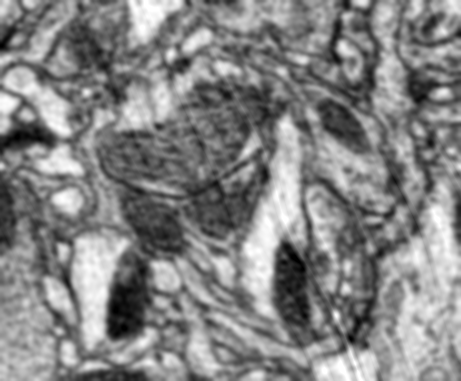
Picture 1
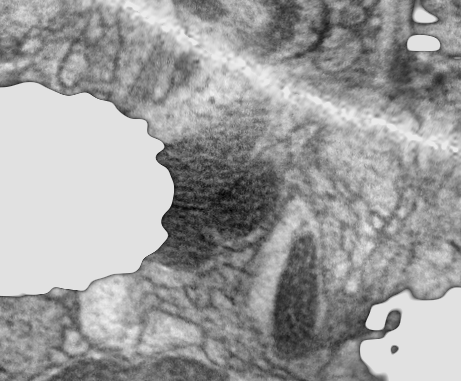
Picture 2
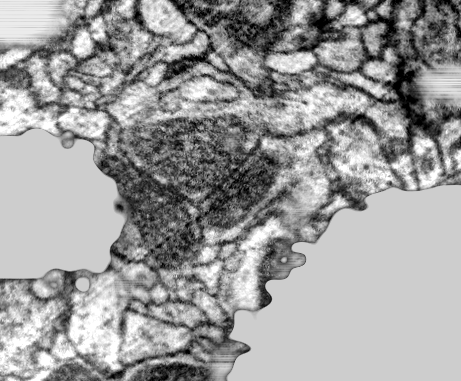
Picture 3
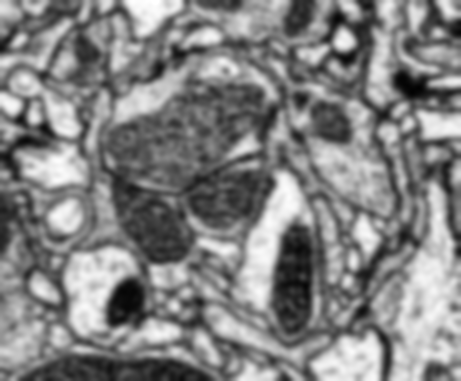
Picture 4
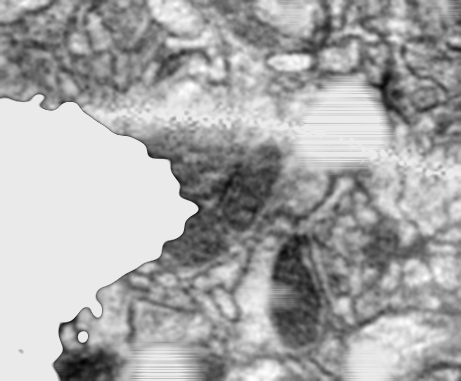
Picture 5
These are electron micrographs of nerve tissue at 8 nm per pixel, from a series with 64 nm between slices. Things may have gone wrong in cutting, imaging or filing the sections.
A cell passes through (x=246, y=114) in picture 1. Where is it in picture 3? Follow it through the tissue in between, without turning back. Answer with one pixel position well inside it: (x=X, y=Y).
(x=192, y=151)

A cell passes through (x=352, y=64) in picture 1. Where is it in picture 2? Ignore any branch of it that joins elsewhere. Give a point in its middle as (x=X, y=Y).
(x=336, y=38)

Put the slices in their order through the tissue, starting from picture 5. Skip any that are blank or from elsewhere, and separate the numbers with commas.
5, 3, 2, 4, 1

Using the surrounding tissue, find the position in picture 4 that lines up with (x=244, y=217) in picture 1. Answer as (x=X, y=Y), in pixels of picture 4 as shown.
(x=247, y=208)

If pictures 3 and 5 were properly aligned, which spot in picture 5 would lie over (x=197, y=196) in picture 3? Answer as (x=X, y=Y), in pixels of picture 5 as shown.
(x=206, y=204)

